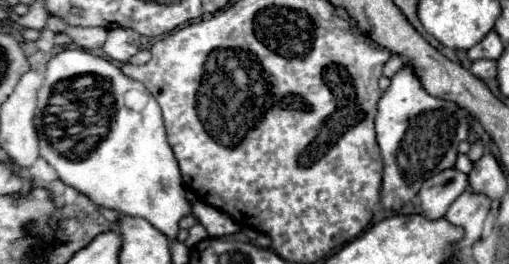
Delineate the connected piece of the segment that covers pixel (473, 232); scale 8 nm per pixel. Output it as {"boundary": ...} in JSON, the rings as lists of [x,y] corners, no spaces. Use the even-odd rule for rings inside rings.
{"boundary":[[[466,190],[462,196],[456,198],[456,202],[450,206],[450,210],[444,214],[444,218],[454,224],[460,226],[464,230],[464,236],[456,242],[458,248],[470,248],[476,240],[480,240],[482,234],[482,226],[486,216],[490,214],[490,200],[480,196],[480,194],[472,194],[470,190]]]}

